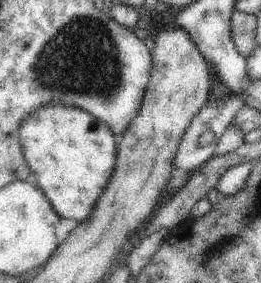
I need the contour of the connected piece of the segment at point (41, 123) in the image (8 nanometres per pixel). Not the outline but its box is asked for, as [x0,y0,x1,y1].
[19,104,117,222]

